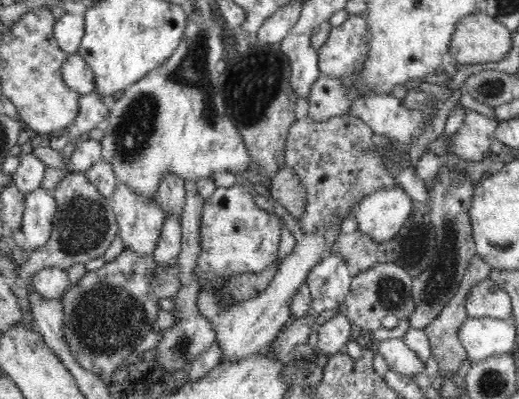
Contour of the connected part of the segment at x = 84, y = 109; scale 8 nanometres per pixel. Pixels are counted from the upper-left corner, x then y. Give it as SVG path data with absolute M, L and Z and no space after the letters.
M91 92L87 95L79 95L79 111L75 121L65 130L67 134L50 140L53 150L61 153L65 146L75 138L91 131L97 127L102 127L106 116L109 115L110 108L103 102L103 95Z

